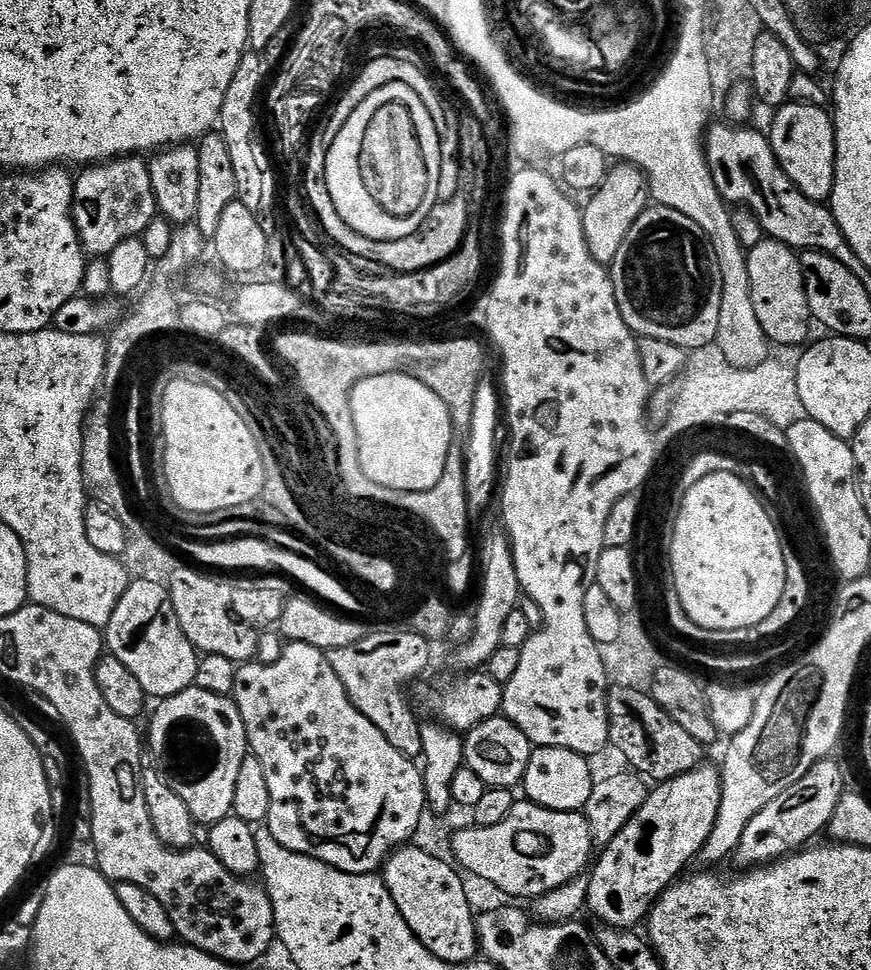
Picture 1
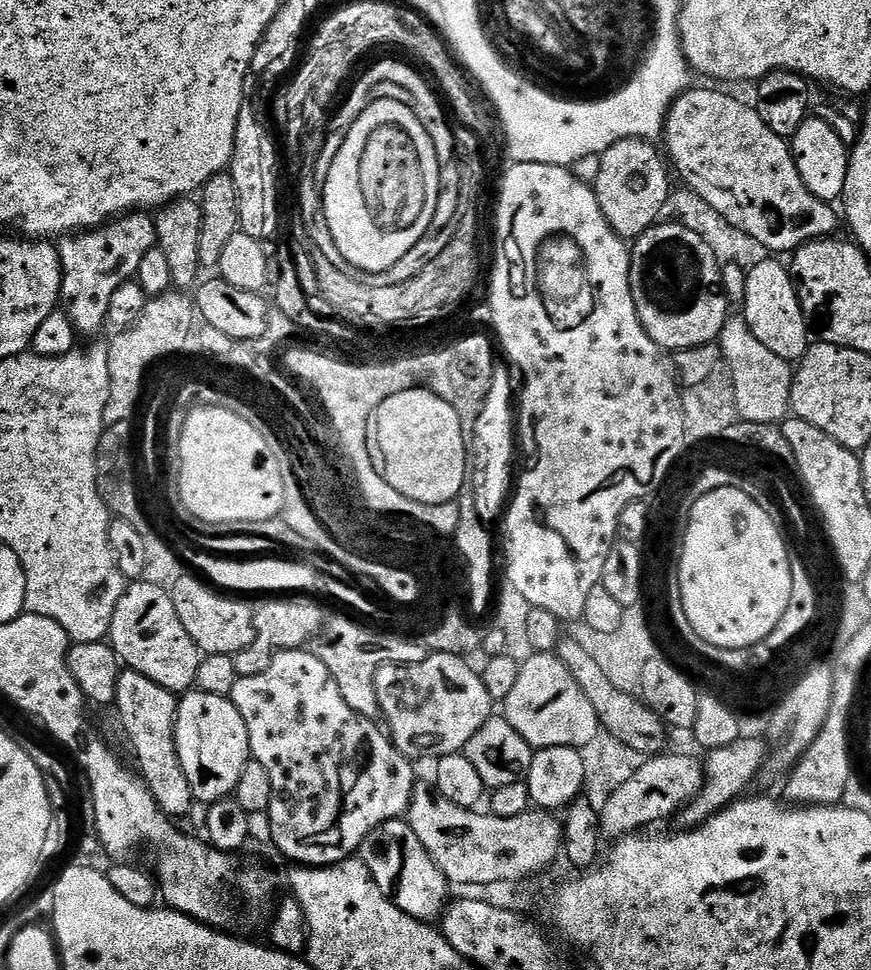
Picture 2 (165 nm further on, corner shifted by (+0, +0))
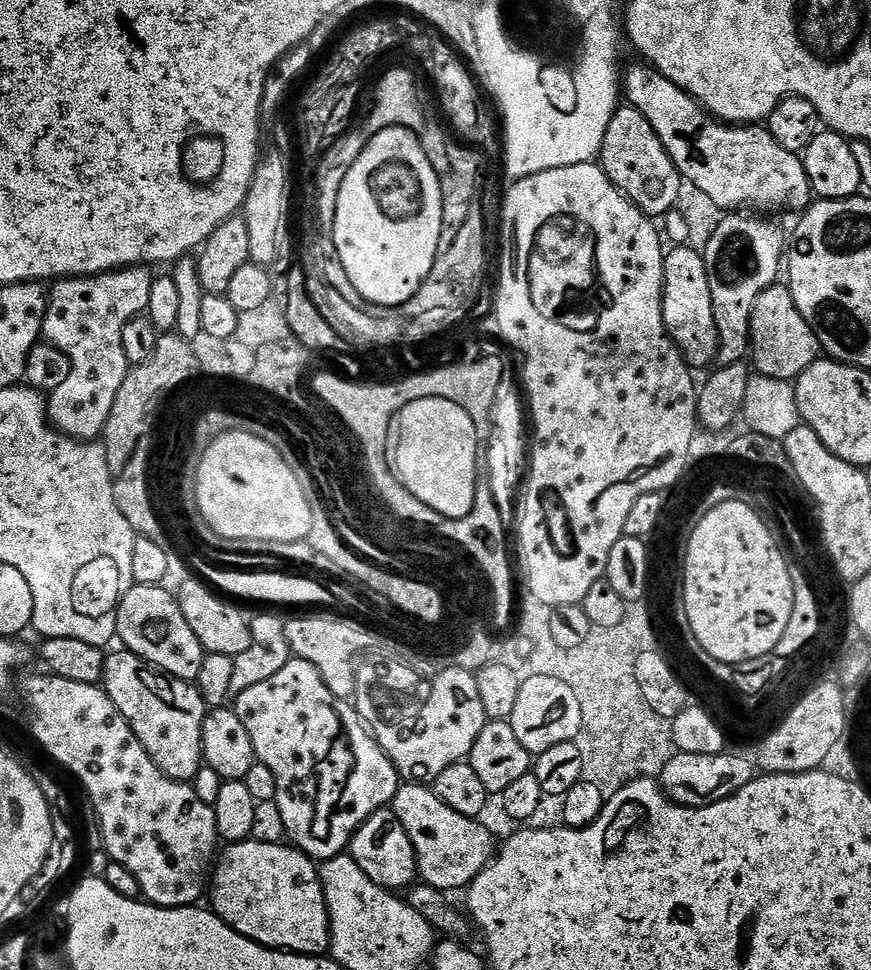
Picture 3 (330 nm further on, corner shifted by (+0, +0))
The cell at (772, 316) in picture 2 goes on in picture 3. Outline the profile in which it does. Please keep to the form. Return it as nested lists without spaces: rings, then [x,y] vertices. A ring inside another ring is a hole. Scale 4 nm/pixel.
[[[777,282],[762,293],[752,311],[752,339],[750,360],[755,371],[771,380],[795,381],[818,359],[822,349],[814,330],[802,318],[792,297],[792,291],[783,283]]]

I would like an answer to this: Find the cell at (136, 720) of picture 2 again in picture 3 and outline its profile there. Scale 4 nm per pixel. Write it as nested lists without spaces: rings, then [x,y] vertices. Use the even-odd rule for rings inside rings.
[[[127,650],[109,651],[104,657],[104,693],[118,706],[154,766],[172,780],[195,781],[202,769],[202,726],[206,705],[195,683],[167,675]]]

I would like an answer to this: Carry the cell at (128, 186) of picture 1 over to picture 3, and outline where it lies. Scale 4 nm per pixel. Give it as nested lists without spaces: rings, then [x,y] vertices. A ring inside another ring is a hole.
[[[133,266],[99,276],[73,276],[51,285],[42,336],[66,356],[72,369],[66,382],[47,397],[46,407],[52,427],[63,436],[81,442],[101,439],[114,398],[130,371],[122,350],[122,330],[126,322],[148,311],[154,279],[148,272],[147,267]]]

